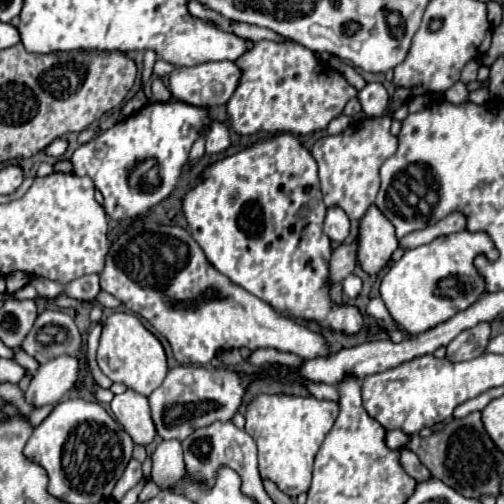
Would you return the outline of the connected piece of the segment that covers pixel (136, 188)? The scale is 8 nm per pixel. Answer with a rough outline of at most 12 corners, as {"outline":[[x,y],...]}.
{"outline":[[181,101],[147,103],[77,147],[107,217],[171,195],[213,119]]}

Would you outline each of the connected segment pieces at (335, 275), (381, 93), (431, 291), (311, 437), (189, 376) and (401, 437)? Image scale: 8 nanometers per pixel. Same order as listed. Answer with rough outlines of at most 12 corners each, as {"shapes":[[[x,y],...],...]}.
{"shapes":[[[337,245],[329,259],[329,283],[353,273],[357,247]],[[367,83],[357,99],[367,117],[381,117],[389,93],[381,83]],[[489,235],[405,251],[379,287],[399,329],[423,333],[475,303]],[[257,395],[245,431],[259,473],[295,499],[337,401]],[[181,365],[149,395],[161,439],[231,421],[255,375]],[[389,431],[387,445],[391,449],[401,449],[409,435],[403,431]]]}

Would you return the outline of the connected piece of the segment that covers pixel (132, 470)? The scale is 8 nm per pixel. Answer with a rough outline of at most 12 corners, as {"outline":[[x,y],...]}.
{"outline":[[131,459],[123,477],[113,489],[113,499],[121,501],[143,477],[141,463]]}

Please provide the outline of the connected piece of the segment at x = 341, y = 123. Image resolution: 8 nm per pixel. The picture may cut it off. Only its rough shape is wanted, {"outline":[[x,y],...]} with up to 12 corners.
{"outline":[[339,115],[329,123],[327,133],[341,133],[351,119],[347,115]]}

